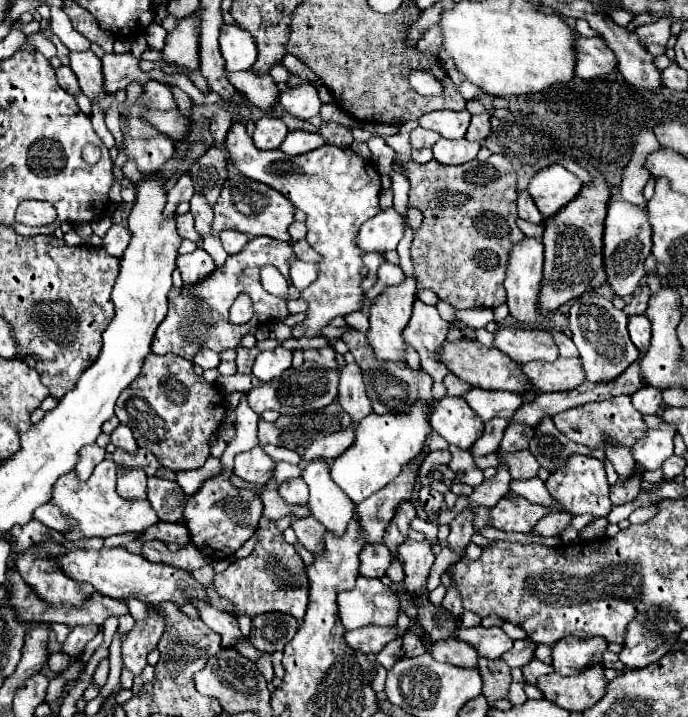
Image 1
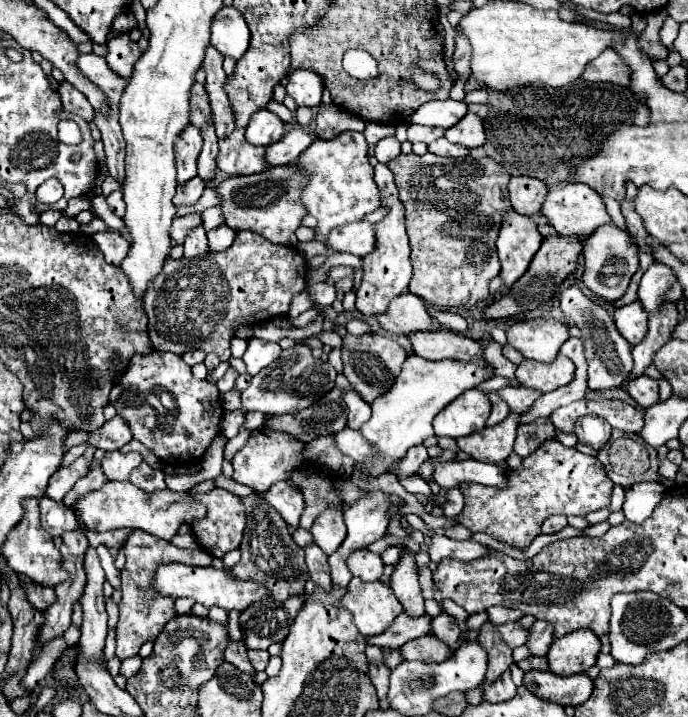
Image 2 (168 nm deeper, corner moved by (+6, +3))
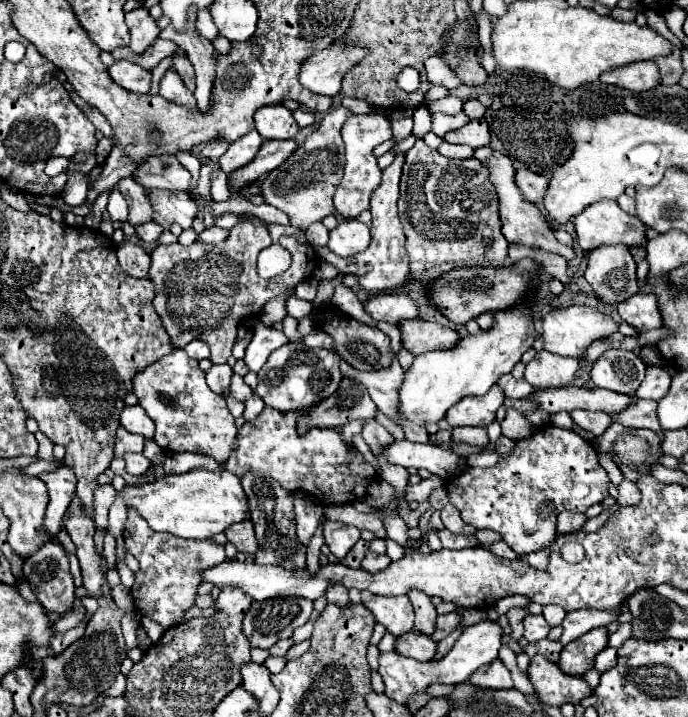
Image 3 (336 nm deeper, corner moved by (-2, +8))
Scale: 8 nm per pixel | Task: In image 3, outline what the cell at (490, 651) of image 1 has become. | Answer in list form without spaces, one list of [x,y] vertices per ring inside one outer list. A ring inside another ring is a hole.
[[[526,615],[522,623],[524,623],[524,637],[528,643],[536,643],[536,641],[548,637],[550,625],[546,623],[546,619],[542,615]]]

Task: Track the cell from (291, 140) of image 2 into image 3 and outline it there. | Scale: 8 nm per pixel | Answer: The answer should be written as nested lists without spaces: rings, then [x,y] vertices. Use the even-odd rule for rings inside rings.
[[[286,139],[286,141],[264,141],[262,149],[258,151],[258,157],[246,165],[246,169],[238,169],[238,173],[228,175],[228,183],[230,183],[230,191],[238,191],[240,187],[244,187],[246,183],[258,179],[264,173],[270,173],[272,169],[280,167],[294,151],[298,149],[294,139]]]

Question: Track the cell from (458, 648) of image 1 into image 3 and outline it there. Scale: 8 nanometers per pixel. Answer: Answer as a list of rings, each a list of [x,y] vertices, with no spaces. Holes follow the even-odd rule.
[[[410,631],[396,639],[396,653],[404,657],[412,657],[416,661],[434,661],[436,643],[428,635]]]

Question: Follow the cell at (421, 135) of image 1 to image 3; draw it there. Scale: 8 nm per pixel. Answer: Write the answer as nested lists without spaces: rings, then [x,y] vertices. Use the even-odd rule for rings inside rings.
[[[432,113],[432,131],[438,137],[444,137],[448,131],[460,129],[462,125],[466,125],[470,119],[464,113],[456,113],[456,115],[446,115],[446,113]]]

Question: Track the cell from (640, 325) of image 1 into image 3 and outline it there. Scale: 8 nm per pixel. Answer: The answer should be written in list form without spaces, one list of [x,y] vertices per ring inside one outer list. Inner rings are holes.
[[[634,295],[618,305],[618,313],[636,331],[662,327],[662,315],[654,295]]]

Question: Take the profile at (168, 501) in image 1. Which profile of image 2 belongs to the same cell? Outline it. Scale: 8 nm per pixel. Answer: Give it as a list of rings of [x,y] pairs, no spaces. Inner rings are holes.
[[[142,462],[138,468],[134,468],[130,472],[130,482],[138,488],[142,488],[144,492],[154,492],[154,490],[164,490],[164,472],[156,470],[152,466],[148,466],[146,462]]]

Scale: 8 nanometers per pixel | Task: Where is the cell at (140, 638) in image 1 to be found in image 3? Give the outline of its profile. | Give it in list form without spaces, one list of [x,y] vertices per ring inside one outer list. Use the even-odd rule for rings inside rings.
[[[128,511],[128,521],[124,529],[126,549],[140,561],[140,571],[134,575],[134,585],[130,589],[134,607],[140,615],[154,619],[164,629],[178,625],[184,613],[194,605],[198,581],[198,569],[214,567],[226,561],[224,545],[216,545],[211,540],[194,540],[176,537],[170,533],[156,533],[148,523],[138,517],[138,513]]]

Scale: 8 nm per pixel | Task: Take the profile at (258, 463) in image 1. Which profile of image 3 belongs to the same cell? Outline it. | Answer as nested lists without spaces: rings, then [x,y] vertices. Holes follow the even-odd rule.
[[[264,407],[254,423],[246,423],[240,429],[238,449],[228,457],[224,469],[236,477],[244,477],[248,471],[262,471],[276,479],[286,491],[304,491],[324,505],[362,499],[368,483],[376,477],[374,469],[354,447],[344,443],[336,429],[312,429],[300,435],[296,429],[296,413],[300,411],[282,413]]]

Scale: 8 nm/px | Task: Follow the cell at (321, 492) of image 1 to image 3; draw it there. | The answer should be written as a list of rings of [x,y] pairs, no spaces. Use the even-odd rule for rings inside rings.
[[[325,520],[322,529],[324,529],[325,544],[338,559],[342,559],[360,539],[360,531],[350,525],[338,525],[338,522]]]

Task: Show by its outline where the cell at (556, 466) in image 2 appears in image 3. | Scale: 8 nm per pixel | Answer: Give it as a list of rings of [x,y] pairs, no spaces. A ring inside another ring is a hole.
[[[554,425],[540,427],[538,433],[528,437],[526,441],[518,441],[514,453],[510,457],[502,457],[498,465],[490,469],[482,467],[468,467],[464,469],[454,481],[446,481],[446,491],[450,503],[456,505],[464,523],[472,525],[474,529],[494,529],[498,531],[504,541],[518,553],[532,553],[550,545],[556,537],[556,515],[560,511],[586,511],[588,507],[602,503],[608,495],[610,477],[606,469],[598,463],[596,449],[584,441],[578,433],[560,429]]]

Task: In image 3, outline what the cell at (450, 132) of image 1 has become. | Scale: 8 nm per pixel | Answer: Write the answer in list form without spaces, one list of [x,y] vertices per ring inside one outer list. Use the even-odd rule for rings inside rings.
[[[468,99],[468,101],[464,103],[464,113],[466,113],[470,119],[478,119],[478,117],[482,117],[484,111],[486,111],[486,109],[484,109],[476,99]]]

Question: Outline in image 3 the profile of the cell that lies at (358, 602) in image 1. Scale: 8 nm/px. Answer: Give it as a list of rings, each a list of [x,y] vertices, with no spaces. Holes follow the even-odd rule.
[[[362,591],[362,603],[372,611],[374,619],[386,627],[392,635],[404,635],[414,629],[414,609],[406,595],[384,597],[370,591]]]

